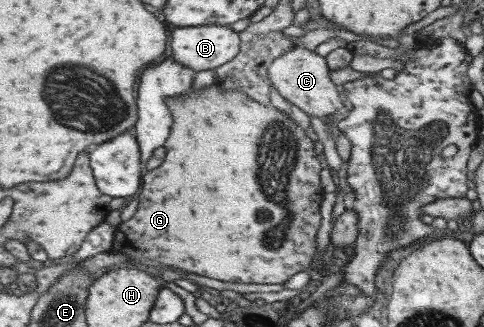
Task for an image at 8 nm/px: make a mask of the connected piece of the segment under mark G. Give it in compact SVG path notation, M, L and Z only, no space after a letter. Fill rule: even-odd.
M215 83L204 89L191 88L186 95L170 99L168 105L174 107L172 109L174 111L174 129L166 143L166 149L170 153L166 155L166 163L160 167L160 173L146 175L142 193L139 193L136 212L132 218L117 226L112 252L121 254L125 257L125 261L130 263L142 263L148 267L163 267L172 271L179 268L186 272L232 283L283 284L294 273L304 271L308 267L308 263L311 263L310 259L314 253L314 235L316 235L318 223L320 223L318 205L322 199L322 187L318 185L318 173L320 173L320 169L323 169L316 159L310 139L306 139L306 135L304 135L305 131L294 123L290 115L286 115L278 107L262 105L238 89L222 89L219 84Z

